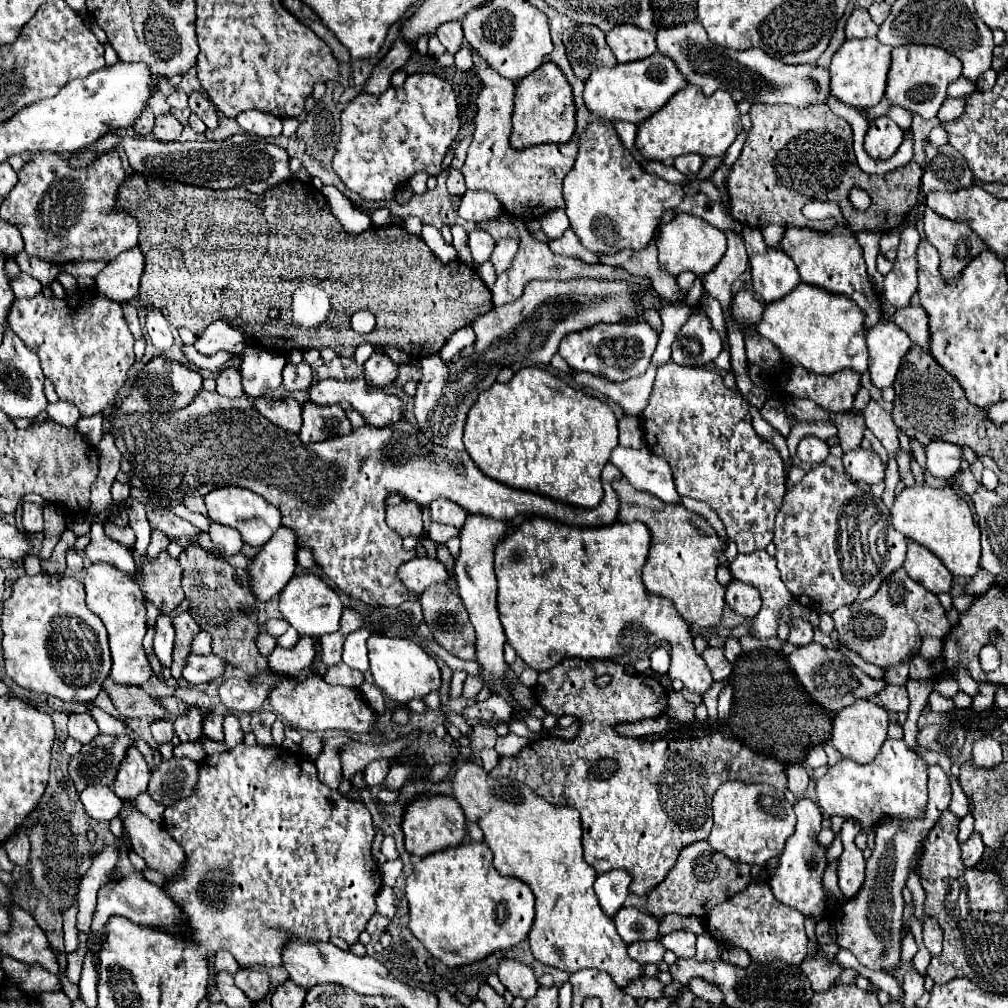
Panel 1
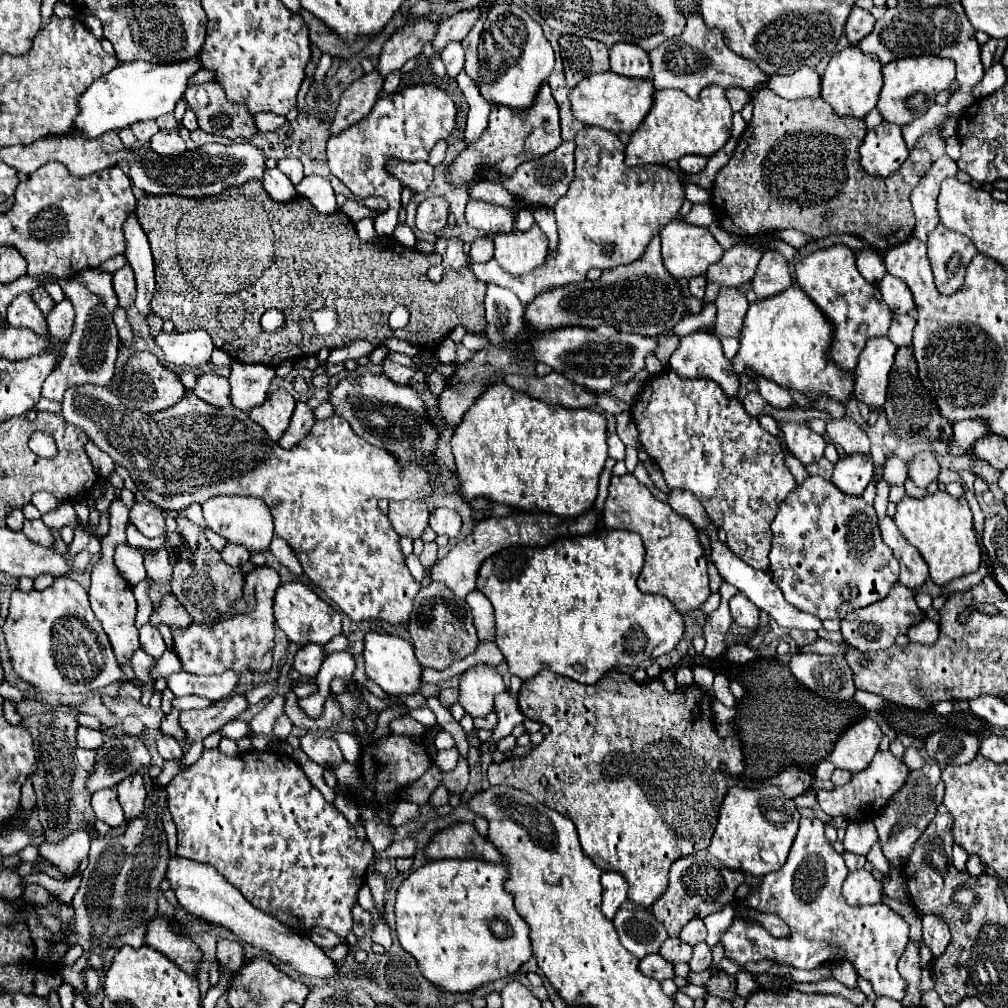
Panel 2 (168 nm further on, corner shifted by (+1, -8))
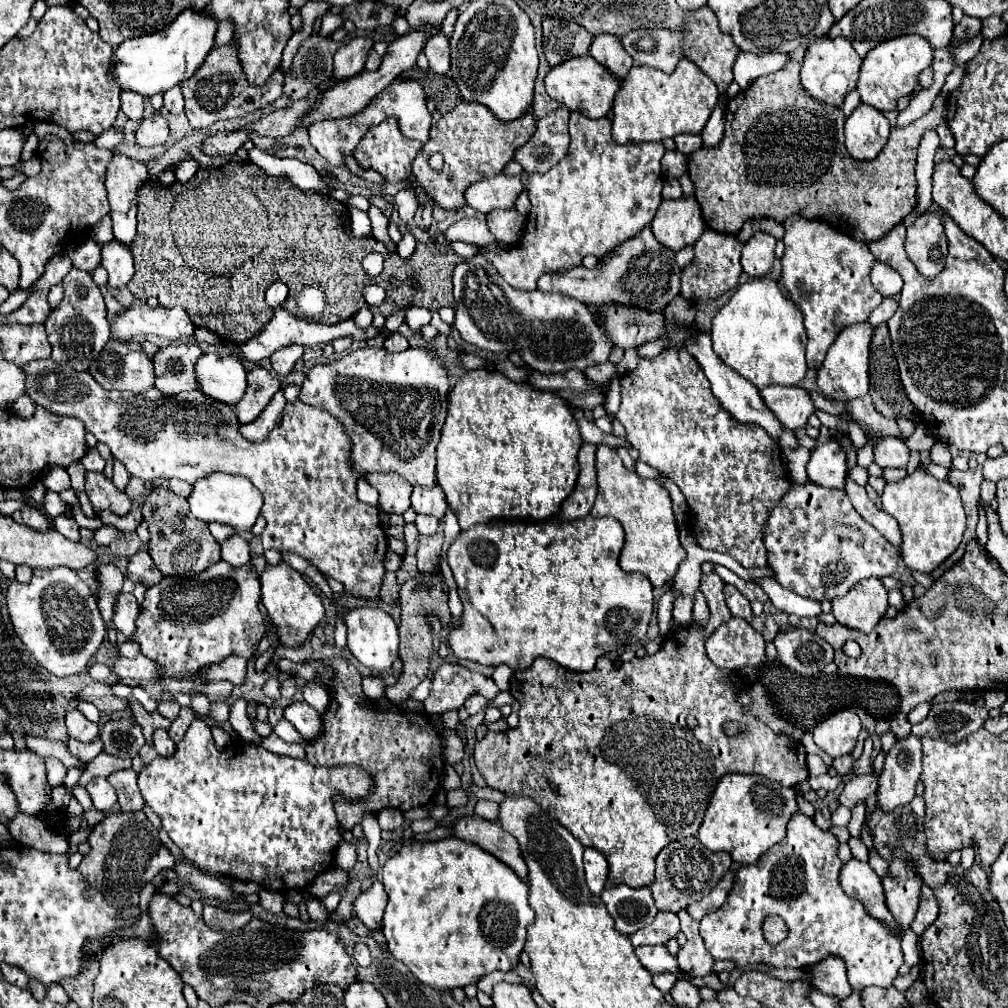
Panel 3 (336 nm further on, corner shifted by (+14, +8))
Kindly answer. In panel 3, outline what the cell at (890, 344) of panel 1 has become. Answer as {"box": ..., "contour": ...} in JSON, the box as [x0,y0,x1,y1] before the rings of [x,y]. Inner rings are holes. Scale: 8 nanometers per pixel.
{"box":[816,322,872,400],"contour":[[[868,322],[848,326],[848,328],[844,328],[844,332],[840,332],[836,342],[828,350],[824,364],[816,372],[816,382],[818,382],[818,388],[824,396],[834,398],[834,400],[854,400],[854,398],[862,398],[868,394],[870,342],[872,342],[872,326]]]}

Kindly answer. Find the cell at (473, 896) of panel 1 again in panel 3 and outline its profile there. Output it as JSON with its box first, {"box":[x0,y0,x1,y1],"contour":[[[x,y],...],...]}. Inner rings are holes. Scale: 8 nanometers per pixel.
{"box":[382,838,534,990],"contour":[[[444,838],[444,840],[424,840],[424,842],[412,842],[402,846],[394,856],[390,856],[382,868],[382,884],[388,894],[388,906],[384,910],[382,918],[382,934],[388,940],[388,950],[390,954],[404,962],[410,972],[426,986],[432,986],[436,990],[450,990],[450,988],[466,988],[468,984],[476,984],[482,976],[494,972],[494,970],[512,970],[518,964],[520,952],[524,950],[526,942],[526,930],[534,922],[534,910],[528,904],[528,886],[508,868],[504,862],[482,850],[478,844],[464,842],[460,838]]]}

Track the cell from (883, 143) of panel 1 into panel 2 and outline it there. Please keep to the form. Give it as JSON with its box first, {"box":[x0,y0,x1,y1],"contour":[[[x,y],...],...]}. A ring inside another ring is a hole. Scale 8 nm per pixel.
{"box":[861,122,909,178],"contour":[[[881,122],[875,130],[869,130],[861,148],[861,166],[867,174],[885,178],[899,170],[909,152],[901,138],[901,128],[891,122]]]}

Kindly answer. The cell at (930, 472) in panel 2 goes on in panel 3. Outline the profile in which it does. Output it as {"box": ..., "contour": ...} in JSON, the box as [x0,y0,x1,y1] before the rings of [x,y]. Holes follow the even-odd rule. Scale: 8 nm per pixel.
{"box":[874,438,908,468],"contour":[[[882,438],[874,444],[874,462],[880,468],[906,468],[908,464],[908,448],[900,438]]]}

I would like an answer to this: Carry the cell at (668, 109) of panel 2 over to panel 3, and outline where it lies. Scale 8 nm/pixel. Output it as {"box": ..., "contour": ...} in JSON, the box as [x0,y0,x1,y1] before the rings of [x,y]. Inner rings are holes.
{"box":[612,58,716,144],"contour":[[[682,58],[670,74],[650,66],[632,66],[614,96],[612,138],[618,144],[632,144],[650,140],[660,142],[676,134],[700,134],[716,102],[716,84],[688,58]]]}

